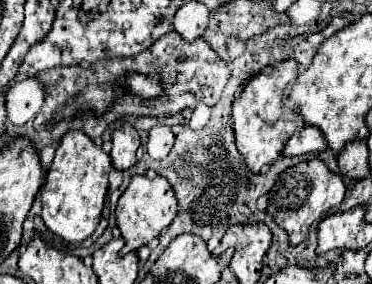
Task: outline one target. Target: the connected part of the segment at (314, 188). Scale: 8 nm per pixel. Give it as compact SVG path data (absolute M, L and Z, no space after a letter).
M320 158L304 160L296 166L286 168L278 176L276 184L270 190L266 212L274 218L274 222L280 228L284 228L290 234L292 246L296 246L308 238L312 222L320 220L330 208L338 206L344 200L344 192L346 192L346 186L344 186L342 178L338 174L334 174Z

